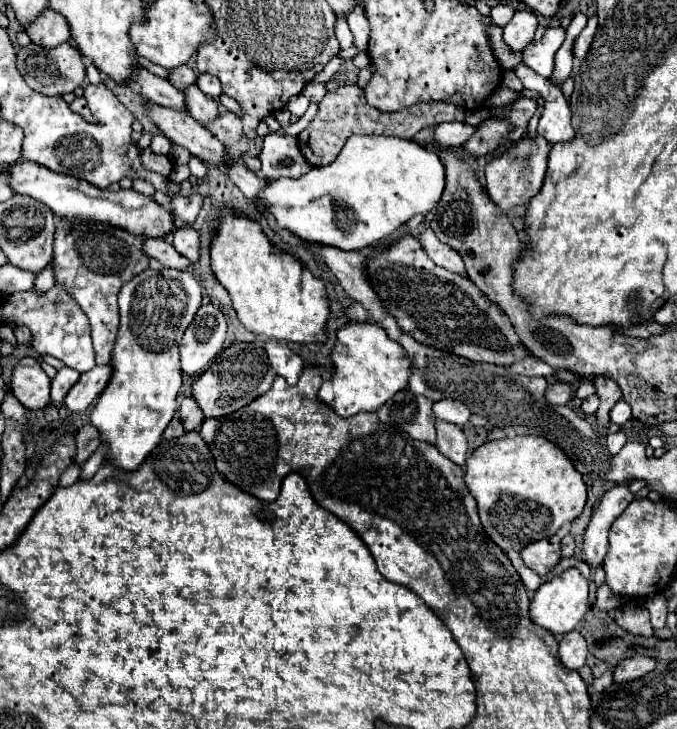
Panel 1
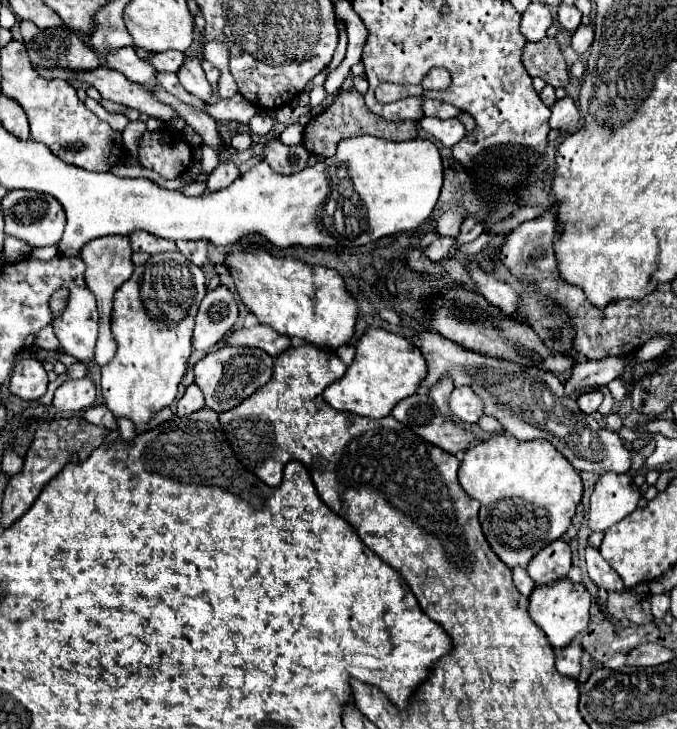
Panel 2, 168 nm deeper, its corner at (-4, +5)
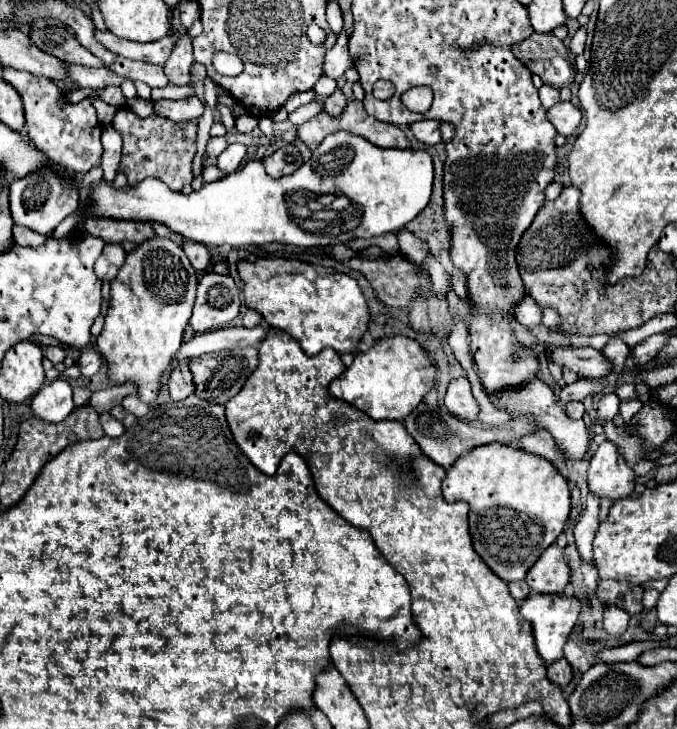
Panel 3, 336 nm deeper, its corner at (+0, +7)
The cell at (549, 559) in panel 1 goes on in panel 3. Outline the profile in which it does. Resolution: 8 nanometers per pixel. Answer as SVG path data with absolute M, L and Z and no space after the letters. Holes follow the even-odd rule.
M552 544L548 550L544 550L526 576L526 584L540 594L564 592L568 580L568 564L564 550L558 544Z

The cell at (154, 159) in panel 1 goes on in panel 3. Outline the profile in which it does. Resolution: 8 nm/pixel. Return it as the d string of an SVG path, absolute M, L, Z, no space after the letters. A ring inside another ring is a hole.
M120 108L112 120L112 128L122 136L122 160L120 170L126 172L128 184L134 186L144 178L160 178L170 190L182 190L186 184L194 180L192 162L196 154L196 120L188 122L172 122L168 118L160 118L156 114L148 118L138 118L130 108Z

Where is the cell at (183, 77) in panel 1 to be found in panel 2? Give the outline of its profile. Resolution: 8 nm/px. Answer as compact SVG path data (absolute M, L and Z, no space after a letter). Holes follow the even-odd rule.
M166 50L166 52L160 52L160 54L150 54L146 60L158 72L174 72L184 64L186 56L182 52L178 52L178 50Z

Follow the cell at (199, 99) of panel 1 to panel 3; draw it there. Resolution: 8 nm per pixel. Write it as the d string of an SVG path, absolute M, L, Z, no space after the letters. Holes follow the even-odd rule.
M184 36L176 42L172 56L164 64L164 72L172 84L186 86L190 84L190 68L194 64L194 54L192 54L192 38Z

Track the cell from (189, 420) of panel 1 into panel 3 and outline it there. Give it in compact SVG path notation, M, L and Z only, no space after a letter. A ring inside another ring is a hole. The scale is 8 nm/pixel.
M180 362L174 372L170 374L170 398L174 402L180 402L188 396L194 394L194 380L192 380L192 374L190 374L190 368L186 362Z

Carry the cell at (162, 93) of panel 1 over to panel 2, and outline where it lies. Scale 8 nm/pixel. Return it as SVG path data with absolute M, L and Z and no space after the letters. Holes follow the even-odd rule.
M132 46L108 50L104 60L108 66L112 66L114 70L120 70L132 82L150 84L150 86L158 84L156 82L156 70L152 70L152 66L148 66L148 62L142 60Z

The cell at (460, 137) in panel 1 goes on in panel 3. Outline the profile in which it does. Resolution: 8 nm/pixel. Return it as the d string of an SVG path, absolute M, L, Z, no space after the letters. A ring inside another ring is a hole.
M420 120L420 122L414 122L410 128L412 128L414 136L428 146L436 146L442 142L442 132L440 132L438 120Z

